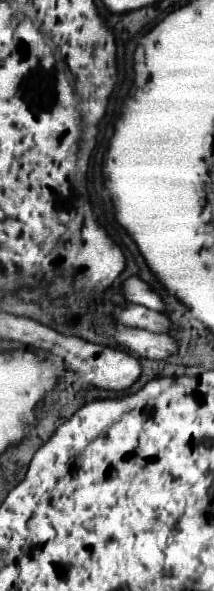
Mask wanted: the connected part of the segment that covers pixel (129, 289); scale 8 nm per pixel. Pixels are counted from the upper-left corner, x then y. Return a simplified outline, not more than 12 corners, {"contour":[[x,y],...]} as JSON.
{"contour":[[128,278],[122,294],[128,302],[164,312],[158,296],[144,280]]}

